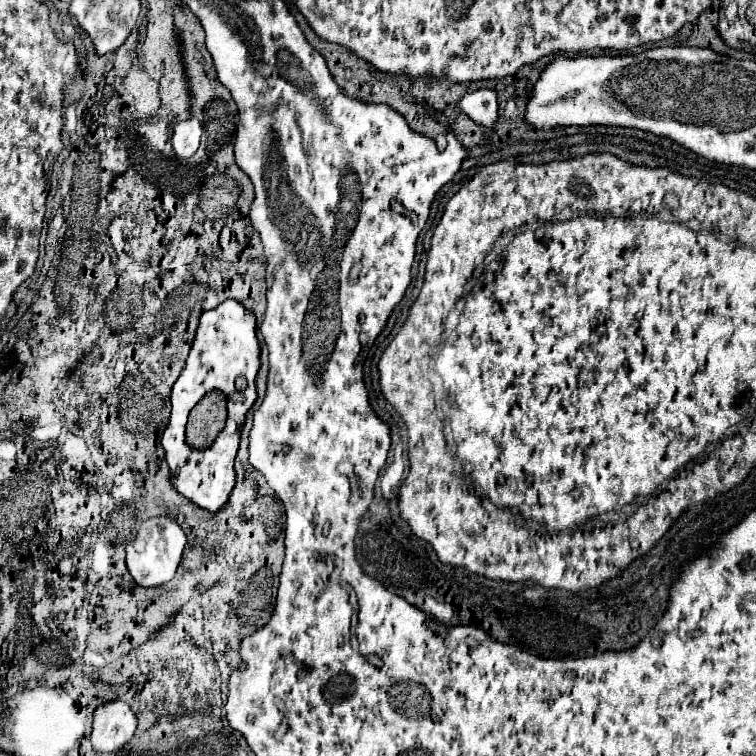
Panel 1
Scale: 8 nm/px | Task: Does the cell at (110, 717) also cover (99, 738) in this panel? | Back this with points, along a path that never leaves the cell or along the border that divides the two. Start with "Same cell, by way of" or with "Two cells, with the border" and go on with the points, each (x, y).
Same cell, by way of (107, 729)

